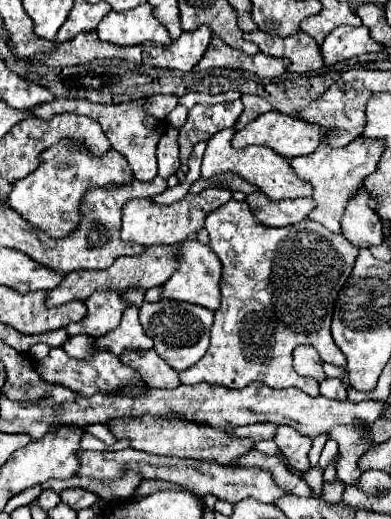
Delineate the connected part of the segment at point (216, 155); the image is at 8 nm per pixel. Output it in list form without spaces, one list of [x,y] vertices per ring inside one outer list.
[[[224,129],[218,131],[206,147],[204,153],[204,161],[202,161],[202,177],[210,179],[216,173],[224,173],[224,171],[236,171],[240,173],[246,181],[250,181],[252,185],[256,185],[264,195],[268,195],[274,201],[280,199],[296,199],[296,197],[312,197],[312,187],[310,183],[306,183],[304,179],[298,179],[298,175],[294,175],[294,169],[290,167],[290,161],[286,161],[282,155],[270,151],[270,147],[244,147],[242,151],[232,147],[232,137],[234,137],[236,129]]]

